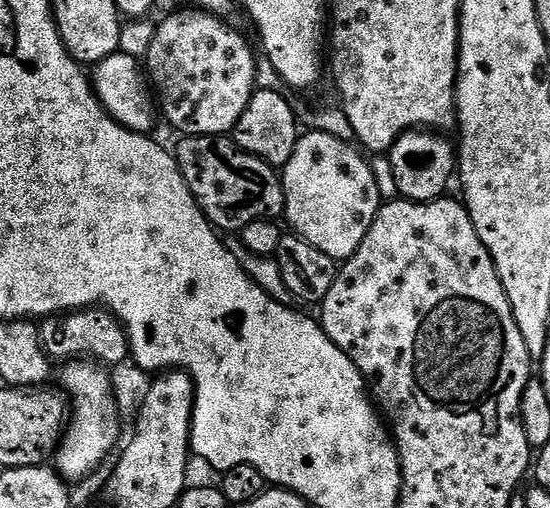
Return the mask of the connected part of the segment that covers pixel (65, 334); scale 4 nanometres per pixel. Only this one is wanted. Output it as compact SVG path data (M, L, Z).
M93 307L90 309L77 309L65 316L63 320L59 316L49 317L39 326L40 345L44 348L45 353L53 362L71 363L77 359L87 359L93 363L99 363L101 366L120 365L123 361L129 360L128 336L124 326L113 313L108 312L103 307Z

